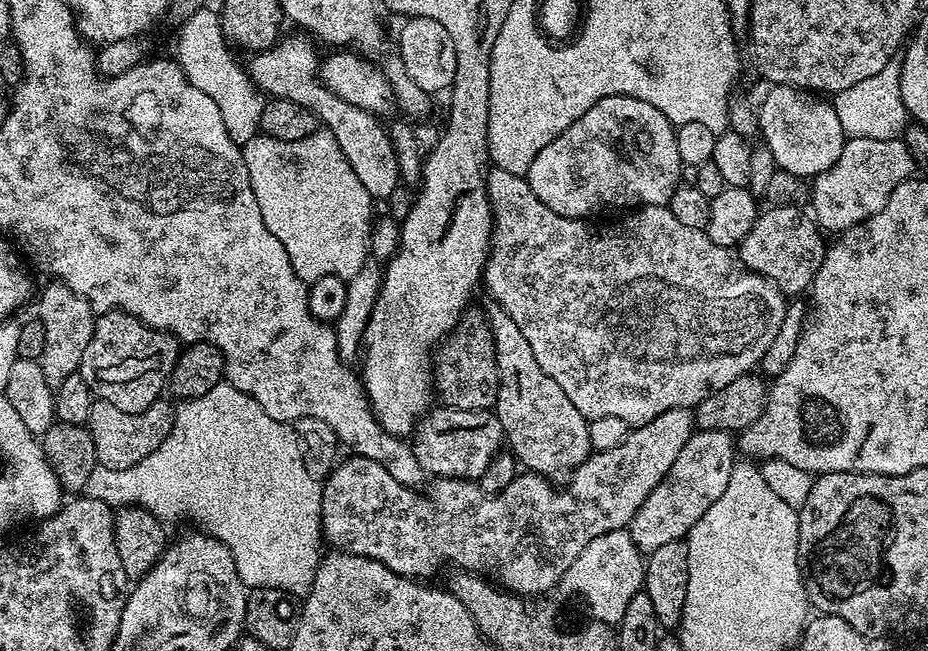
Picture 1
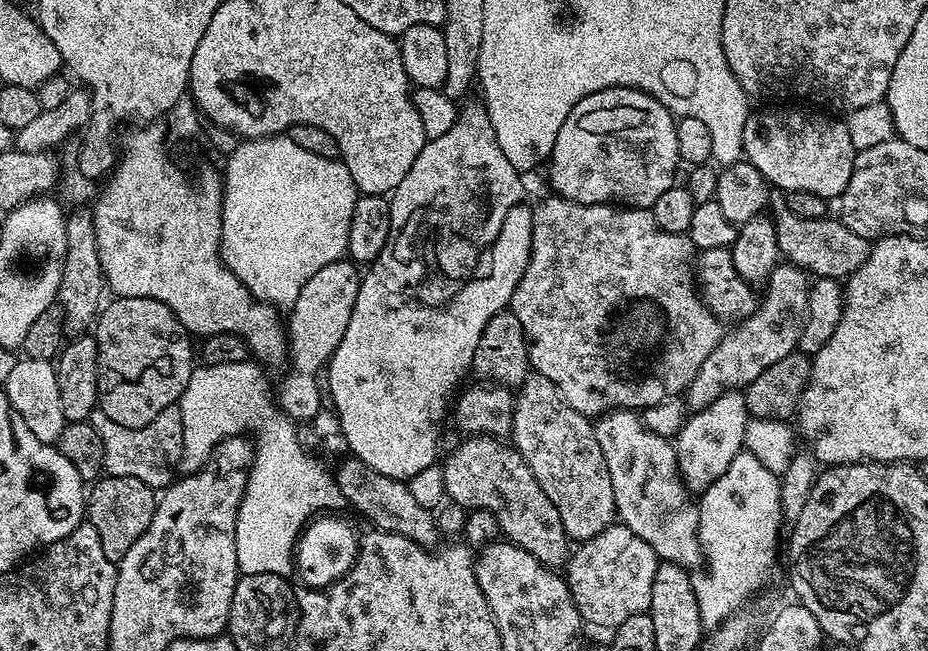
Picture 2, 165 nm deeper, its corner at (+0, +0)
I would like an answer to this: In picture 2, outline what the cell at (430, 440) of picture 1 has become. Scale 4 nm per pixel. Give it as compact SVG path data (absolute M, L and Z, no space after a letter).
M472 434L464 438L464 441L444 460L444 488L448 491L449 498L454 503L461 504L464 510L485 508L486 511L492 512L507 543L517 544L522 550L534 554L534 558L538 558L540 564L550 569L563 569L570 555L570 541L568 535L564 533L562 518L558 518L558 510L554 510L554 502L550 502L550 498L542 494L542 486L538 486L538 478L530 474L530 466L526 466L520 453L515 447L504 443L503 439L495 436Z

